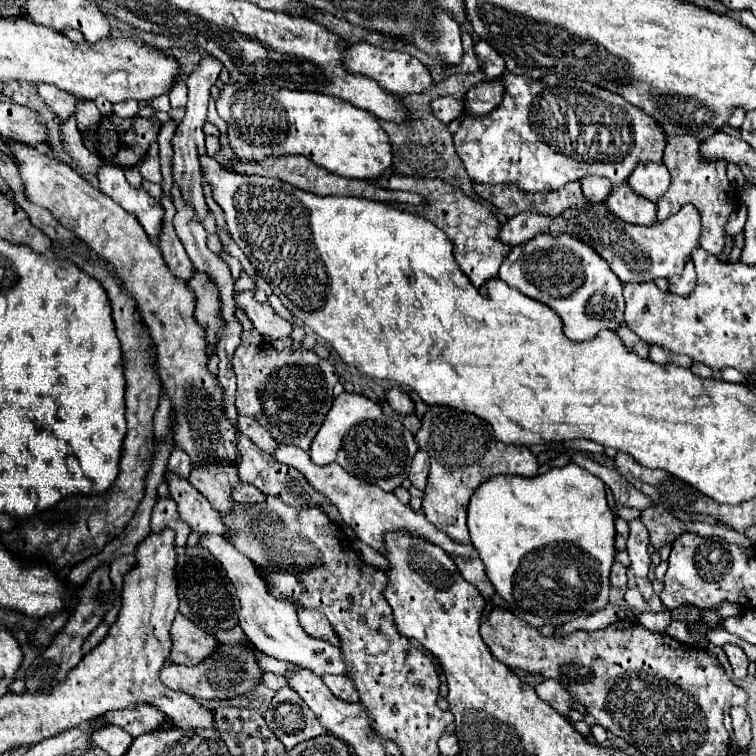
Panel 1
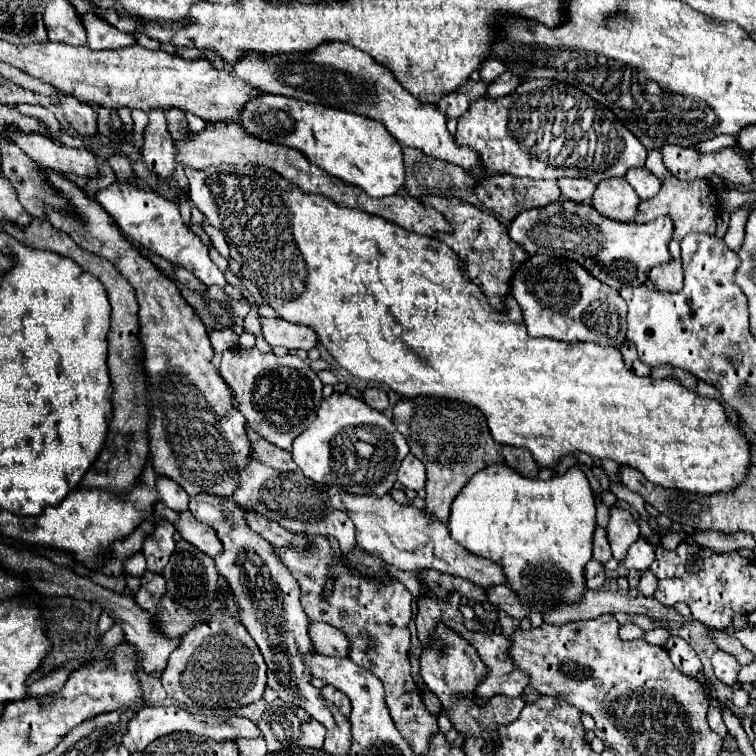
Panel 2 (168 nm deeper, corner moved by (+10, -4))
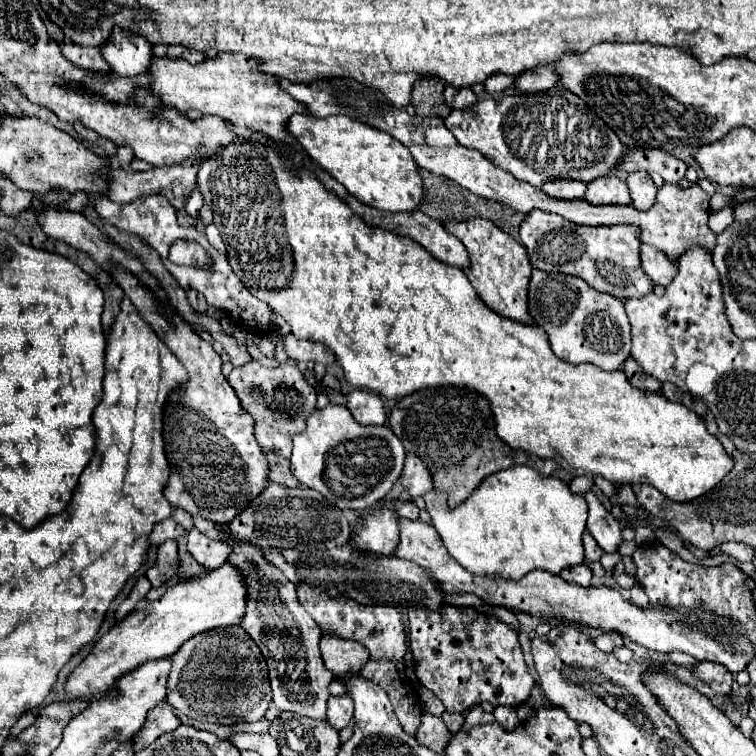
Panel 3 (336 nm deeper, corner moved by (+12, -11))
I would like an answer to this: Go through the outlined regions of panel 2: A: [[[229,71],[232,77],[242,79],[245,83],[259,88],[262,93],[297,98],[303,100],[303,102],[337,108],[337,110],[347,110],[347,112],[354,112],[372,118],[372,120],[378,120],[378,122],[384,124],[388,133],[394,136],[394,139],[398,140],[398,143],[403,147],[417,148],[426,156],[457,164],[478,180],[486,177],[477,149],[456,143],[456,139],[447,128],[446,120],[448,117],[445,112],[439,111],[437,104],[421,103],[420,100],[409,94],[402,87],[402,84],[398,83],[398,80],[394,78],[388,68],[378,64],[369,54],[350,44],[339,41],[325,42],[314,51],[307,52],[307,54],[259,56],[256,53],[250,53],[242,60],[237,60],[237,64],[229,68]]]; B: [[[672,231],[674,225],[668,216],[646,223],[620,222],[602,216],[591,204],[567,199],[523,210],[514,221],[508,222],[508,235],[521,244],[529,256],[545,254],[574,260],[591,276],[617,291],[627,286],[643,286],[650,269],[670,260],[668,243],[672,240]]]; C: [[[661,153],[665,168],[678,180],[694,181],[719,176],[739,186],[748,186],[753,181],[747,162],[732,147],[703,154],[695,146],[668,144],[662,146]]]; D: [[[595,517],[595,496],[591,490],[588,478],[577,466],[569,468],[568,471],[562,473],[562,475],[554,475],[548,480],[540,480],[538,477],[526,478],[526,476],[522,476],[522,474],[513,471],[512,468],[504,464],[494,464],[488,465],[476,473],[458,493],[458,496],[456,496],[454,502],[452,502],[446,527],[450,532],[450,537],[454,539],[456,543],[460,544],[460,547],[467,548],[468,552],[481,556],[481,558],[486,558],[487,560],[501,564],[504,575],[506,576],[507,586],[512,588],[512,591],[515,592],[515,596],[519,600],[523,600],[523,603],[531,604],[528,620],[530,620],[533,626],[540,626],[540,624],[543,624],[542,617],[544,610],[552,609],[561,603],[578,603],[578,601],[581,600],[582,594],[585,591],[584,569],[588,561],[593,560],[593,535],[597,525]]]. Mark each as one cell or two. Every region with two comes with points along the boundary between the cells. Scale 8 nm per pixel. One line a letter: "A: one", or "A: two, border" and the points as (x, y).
A: one
B: one
C: one
D: one

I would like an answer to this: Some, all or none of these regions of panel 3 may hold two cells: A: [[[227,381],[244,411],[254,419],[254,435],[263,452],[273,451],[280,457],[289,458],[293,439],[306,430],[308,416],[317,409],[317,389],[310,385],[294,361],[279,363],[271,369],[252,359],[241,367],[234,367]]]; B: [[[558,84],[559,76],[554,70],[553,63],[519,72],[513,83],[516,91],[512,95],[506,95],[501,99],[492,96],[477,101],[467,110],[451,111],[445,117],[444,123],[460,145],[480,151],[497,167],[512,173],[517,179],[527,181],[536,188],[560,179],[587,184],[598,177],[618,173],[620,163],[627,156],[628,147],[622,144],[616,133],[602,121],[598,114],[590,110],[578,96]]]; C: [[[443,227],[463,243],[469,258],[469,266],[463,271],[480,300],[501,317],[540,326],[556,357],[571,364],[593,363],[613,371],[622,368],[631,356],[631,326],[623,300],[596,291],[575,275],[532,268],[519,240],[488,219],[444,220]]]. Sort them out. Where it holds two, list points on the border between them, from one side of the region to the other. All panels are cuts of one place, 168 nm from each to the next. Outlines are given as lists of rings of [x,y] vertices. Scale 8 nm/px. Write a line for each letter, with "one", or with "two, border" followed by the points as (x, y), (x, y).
A: one
B: two, border (557, 85), (546, 90), (538, 90), (531, 93), (514, 92)
C: two, border (533, 268), (530, 272), (526, 293), (528, 314), (533, 323)

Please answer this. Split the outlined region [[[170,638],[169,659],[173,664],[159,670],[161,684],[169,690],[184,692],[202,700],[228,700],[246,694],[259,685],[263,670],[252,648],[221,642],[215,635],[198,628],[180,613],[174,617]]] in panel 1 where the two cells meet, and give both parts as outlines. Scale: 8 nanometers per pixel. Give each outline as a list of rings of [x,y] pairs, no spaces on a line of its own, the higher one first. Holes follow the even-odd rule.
[[[177,613],[170,627],[171,648],[169,659],[174,664],[196,666],[215,655],[221,641],[213,634],[198,628],[193,622]]]
[[[222,642],[215,655],[209,656],[204,662],[191,667],[168,664],[161,667],[159,677],[161,684],[169,690],[184,692],[202,700],[228,700],[246,694],[259,685],[262,673],[263,670],[259,667],[257,655],[252,648]]]

